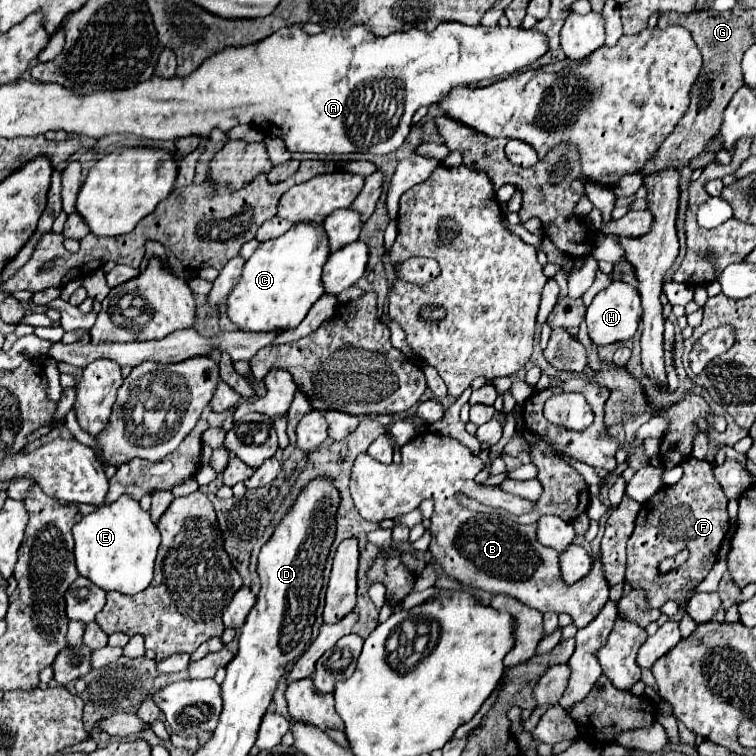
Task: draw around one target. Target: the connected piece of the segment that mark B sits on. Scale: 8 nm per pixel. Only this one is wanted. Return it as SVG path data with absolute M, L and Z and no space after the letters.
M423 432L401 448L401 464L397 466L379 464L369 454L357 456L349 486L355 508L369 522L407 514L415 510L423 498L431 498L435 502L435 510L429 528L433 536L429 552L449 578L463 586L487 590L491 594L513 596L541 612L567 612L577 628L587 626L609 598L609 584L605 582L601 558L593 562L593 570L583 580L569 586L561 580L557 552L537 542L537 522L527 526L491 524L487 514L459 508L455 494L465 492L467 496L505 512L533 510L531 500L509 494L499 486L475 482L475 474L479 474L479 470L483 470L483 462L475 458L465 444L451 436Z

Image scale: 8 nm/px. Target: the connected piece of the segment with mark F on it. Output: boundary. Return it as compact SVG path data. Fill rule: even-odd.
M689 458L681 466L685 470L683 478L675 486L661 488L649 502L641 506L635 520L635 530L627 542L625 580L635 590L645 592L651 608L659 608L667 600L681 602L713 568L721 542L729 532L727 498L721 484L713 476L711 462ZM683 548L689 548L689 560L683 566L661 574L661 560L675 556Z

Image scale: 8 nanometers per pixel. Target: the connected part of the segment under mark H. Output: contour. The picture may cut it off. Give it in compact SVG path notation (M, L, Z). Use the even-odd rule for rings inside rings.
M611 280L607 288L603 288L587 308L587 328L589 338L593 338L595 346L605 346L611 342L623 342L633 338L639 318L641 318L641 296L637 294L637 288L633 284L627 284L623 280Z

